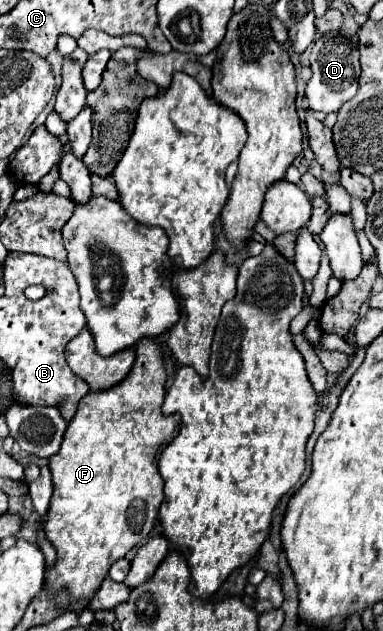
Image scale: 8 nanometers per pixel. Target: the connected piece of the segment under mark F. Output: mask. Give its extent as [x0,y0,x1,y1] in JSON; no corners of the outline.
[45,337,181,611]

